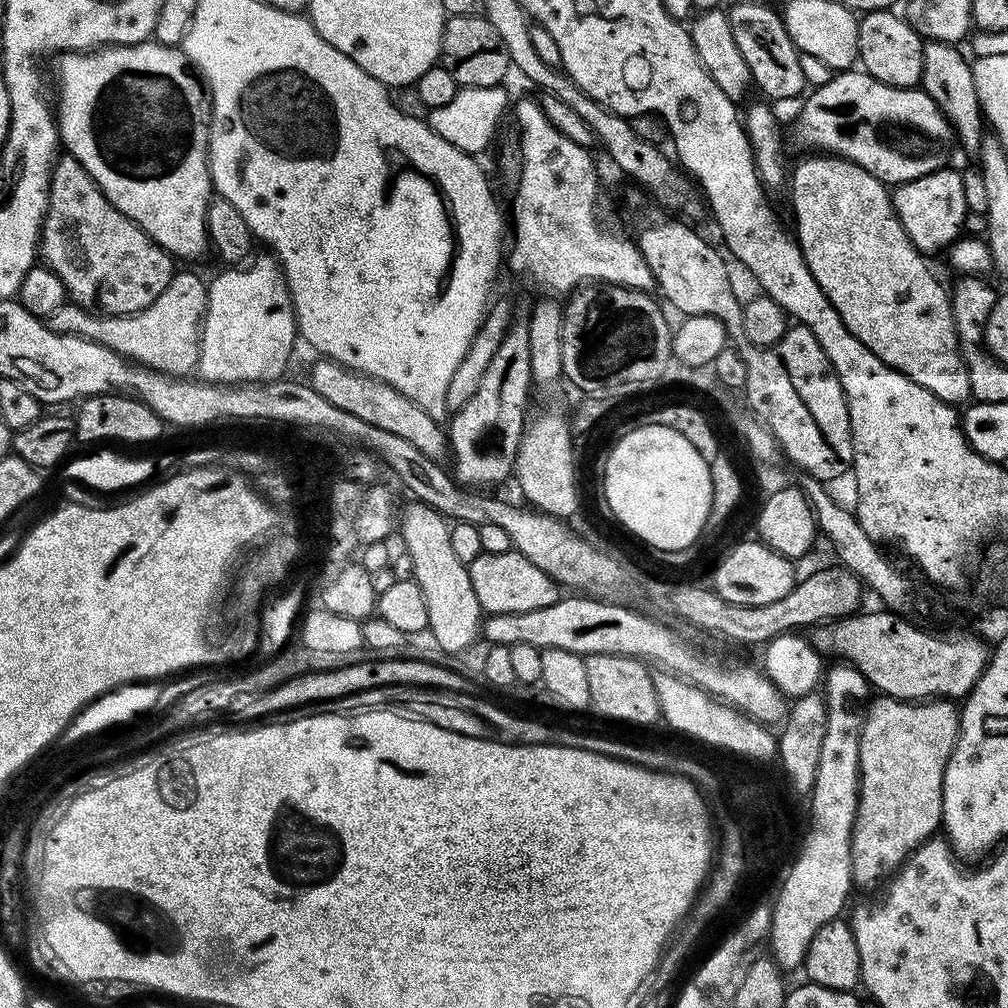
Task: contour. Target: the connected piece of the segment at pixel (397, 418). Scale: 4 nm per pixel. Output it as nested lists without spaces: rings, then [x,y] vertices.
[[[327,358],[317,359],[317,364],[312,368],[310,383],[312,389],[326,402],[338,406],[348,414],[354,414],[363,422],[368,422],[380,430],[386,430],[390,434],[398,434],[398,438],[406,438],[410,446],[418,446],[426,458],[437,462],[443,461],[449,455],[449,439],[445,429],[440,429],[440,424],[431,415],[429,409],[418,406],[406,398],[398,390],[394,390],[386,382],[375,380],[373,376],[363,376],[360,372],[353,372],[350,368],[343,368],[338,362]]]

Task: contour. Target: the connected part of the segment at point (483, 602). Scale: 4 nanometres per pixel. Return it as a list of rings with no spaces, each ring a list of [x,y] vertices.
[[[515,550],[506,554],[481,552],[480,556],[468,565],[468,573],[480,607],[488,614],[514,614],[538,610],[542,606],[550,606],[558,598],[556,581],[550,579],[542,570],[538,570],[534,562],[530,562],[521,552]]]

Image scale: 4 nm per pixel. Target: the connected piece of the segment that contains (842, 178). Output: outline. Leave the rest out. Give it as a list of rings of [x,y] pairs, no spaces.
[[[808,154],[805,160],[797,162],[793,172],[791,169],[790,184],[791,180],[792,212],[796,215],[794,236],[800,253],[818,286],[822,286],[822,294],[830,298],[838,318],[846,322],[846,330],[878,354],[886,366],[906,374],[918,386],[926,386],[939,400],[953,406],[963,405],[972,395],[970,374],[960,357],[949,289],[936,281],[924,261],[927,259],[910,242],[902,222],[898,222],[886,185],[862,170],[862,166],[831,154]]]

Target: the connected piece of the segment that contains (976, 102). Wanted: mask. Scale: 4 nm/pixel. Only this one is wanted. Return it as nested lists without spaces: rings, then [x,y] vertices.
[[[928,40],[922,54],[922,78],[919,87],[944,112],[950,121],[955,135],[964,143],[964,148],[972,154],[979,153],[981,143],[986,135],[986,120],[982,115],[978,90],[974,86],[974,74],[969,57],[960,53],[961,49],[954,44],[947,44],[941,40]]]

